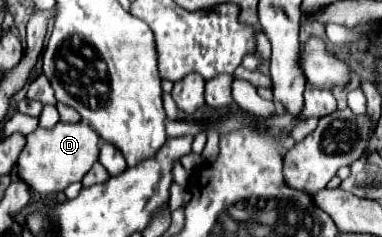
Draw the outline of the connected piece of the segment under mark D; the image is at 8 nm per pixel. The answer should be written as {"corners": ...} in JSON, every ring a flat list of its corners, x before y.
{"corners":[[57,123,51,129,37,127,27,135,27,145,17,159,17,177,35,193,61,193,69,183,77,183,99,157,99,135,85,123]]}

